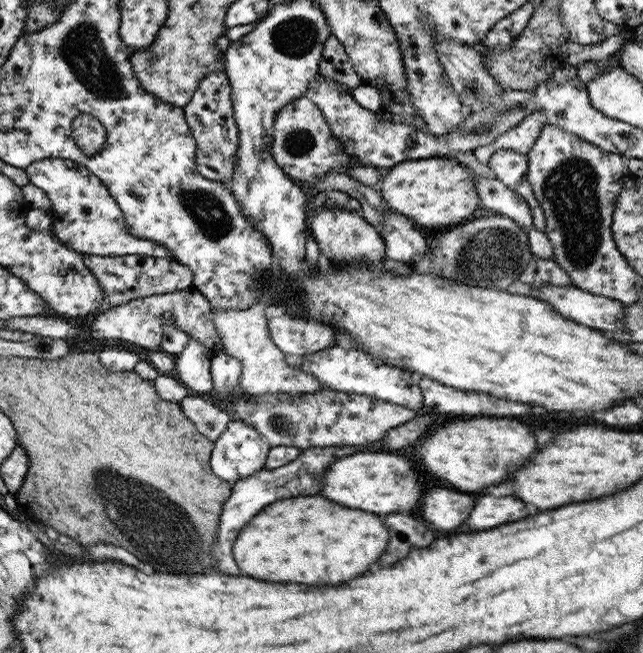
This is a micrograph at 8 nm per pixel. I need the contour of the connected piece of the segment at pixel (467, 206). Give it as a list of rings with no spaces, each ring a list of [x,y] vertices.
[[[434,157],[420,161],[405,161],[384,171],[378,191],[384,202],[398,214],[407,216],[413,223],[438,229],[462,222],[470,214],[480,210],[480,202],[473,173],[466,172],[453,158]]]

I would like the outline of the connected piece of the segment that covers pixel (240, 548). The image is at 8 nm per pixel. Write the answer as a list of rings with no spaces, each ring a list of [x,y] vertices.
[[[298,496],[284,502],[274,502],[272,506],[268,506],[268,510],[264,510],[264,514],[252,518],[252,526],[246,526],[242,530],[242,538],[236,540],[236,562],[240,562],[240,568],[246,574],[268,582],[300,582],[312,586],[340,584],[366,572],[370,564],[374,564],[382,556],[388,540],[390,532],[376,514],[352,510],[322,496]]]

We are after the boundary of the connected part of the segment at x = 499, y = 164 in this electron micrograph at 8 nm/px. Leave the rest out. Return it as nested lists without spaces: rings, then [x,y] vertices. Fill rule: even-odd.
[[[504,148],[504,150],[496,150],[487,165],[496,174],[496,179],[503,182],[510,191],[525,198],[525,201],[531,206],[533,226],[540,232],[545,232],[546,217],[543,208],[538,199],[534,197],[527,179],[527,156]]]

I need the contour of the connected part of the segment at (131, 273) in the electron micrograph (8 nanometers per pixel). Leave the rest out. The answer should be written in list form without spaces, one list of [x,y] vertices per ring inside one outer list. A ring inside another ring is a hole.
[[[83,254],[88,268],[99,279],[103,287],[104,298],[102,304],[96,310],[84,318],[78,318],[78,322],[89,325],[96,317],[112,311],[129,300],[150,297],[153,294],[168,294],[188,289],[194,284],[194,274],[191,268],[180,263],[172,262],[168,258],[154,258],[152,255],[125,254],[124,256],[100,256]]]

